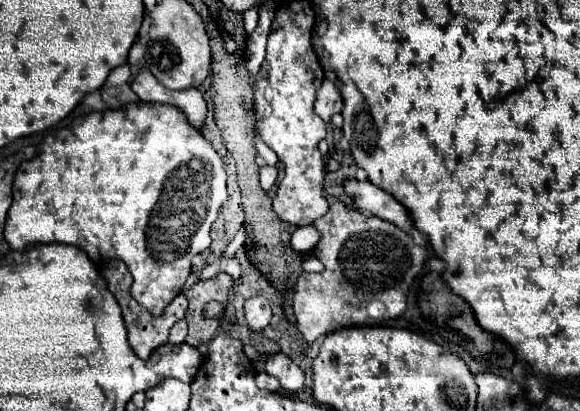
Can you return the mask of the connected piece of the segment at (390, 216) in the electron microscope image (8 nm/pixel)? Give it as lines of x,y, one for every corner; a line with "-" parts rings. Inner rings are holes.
346,179
344,181
344,189
346,193
352,197
354,205
364,209
370,215
376,215
380,219
386,219
402,229
410,229
412,221
408,217
408,211
386,191
382,191
380,187
376,187
374,183
370,183
368,179
360,181
360,179

